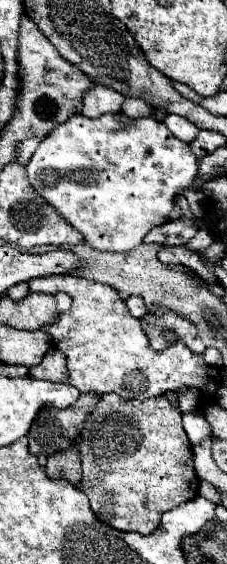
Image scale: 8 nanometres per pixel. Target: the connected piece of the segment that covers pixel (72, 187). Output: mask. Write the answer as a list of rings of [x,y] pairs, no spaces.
[[[122,112],[96,120],[72,116],[54,128],[26,164],[32,188],[70,222],[94,250],[128,252],[144,236],[170,220],[180,190],[190,188],[198,158],[190,146],[154,118],[128,118]]]

